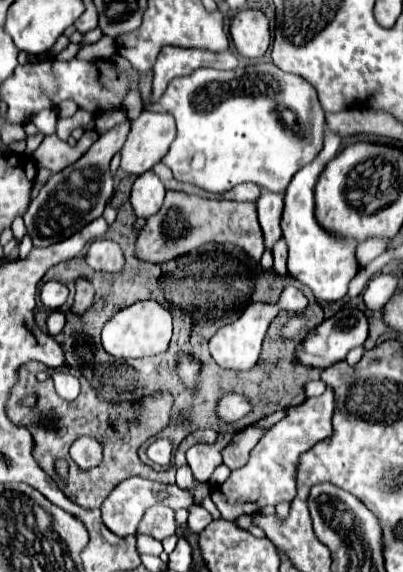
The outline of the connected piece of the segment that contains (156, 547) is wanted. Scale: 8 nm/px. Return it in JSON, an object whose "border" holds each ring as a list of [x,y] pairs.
{"border":[[[138,536],[138,552],[160,556],[162,554],[162,544],[158,540],[150,538],[150,536]]]}

